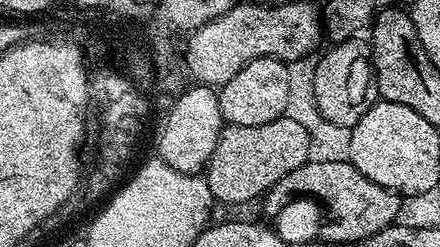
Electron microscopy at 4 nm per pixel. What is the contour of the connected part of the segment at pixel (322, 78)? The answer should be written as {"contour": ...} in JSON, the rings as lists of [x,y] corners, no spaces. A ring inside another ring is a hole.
{"contour":[[[351,38],[339,40],[330,47],[334,48],[328,49],[315,66],[316,106],[328,122],[351,129],[380,99],[370,45],[365,39]]]}

